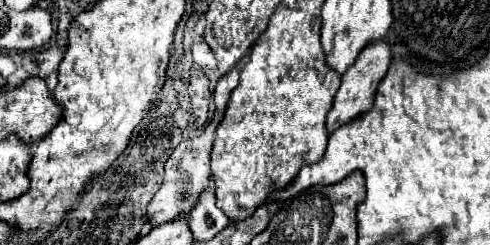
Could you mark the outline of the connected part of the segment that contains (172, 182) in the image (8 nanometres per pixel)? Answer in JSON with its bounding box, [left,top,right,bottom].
[148,66,240,228]

